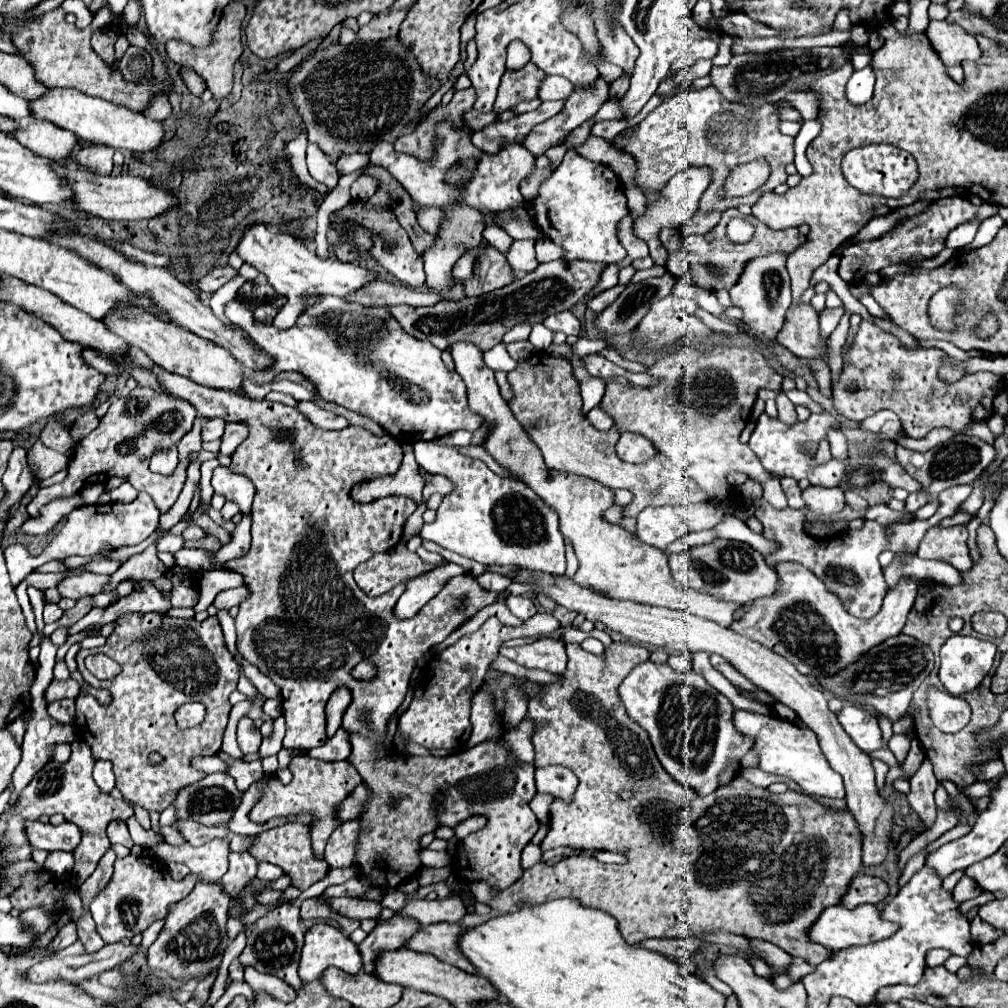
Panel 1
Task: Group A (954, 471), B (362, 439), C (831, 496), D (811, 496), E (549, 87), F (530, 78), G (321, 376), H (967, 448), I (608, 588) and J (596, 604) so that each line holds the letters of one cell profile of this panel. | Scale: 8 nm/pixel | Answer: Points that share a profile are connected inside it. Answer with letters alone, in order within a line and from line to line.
A H
B
C D
E
F
G
I
J

